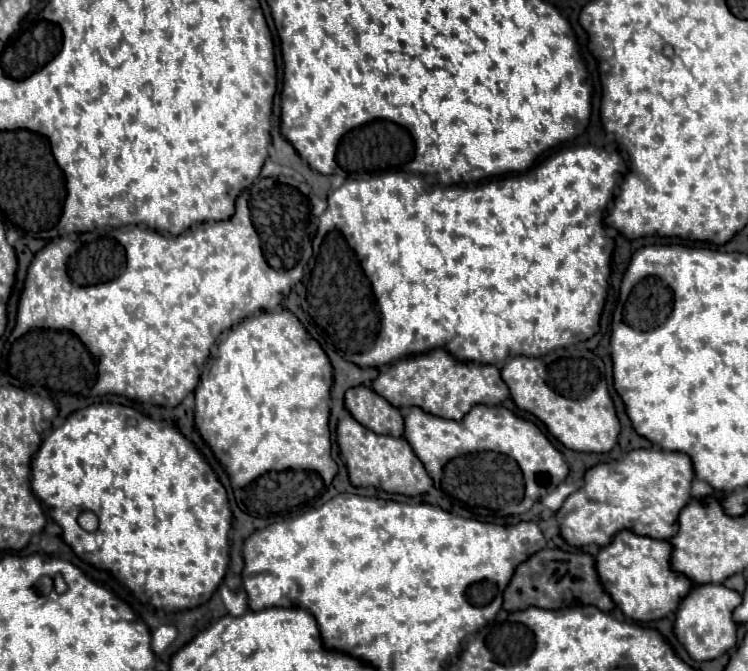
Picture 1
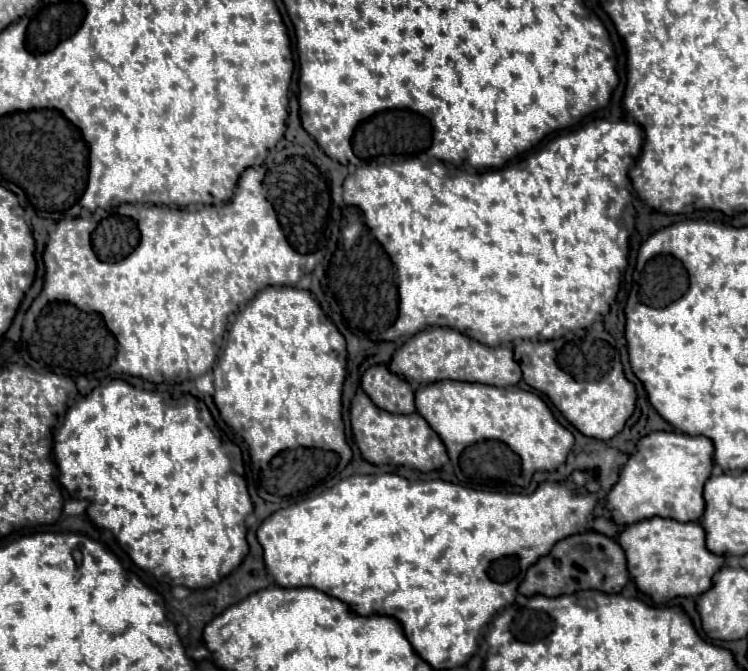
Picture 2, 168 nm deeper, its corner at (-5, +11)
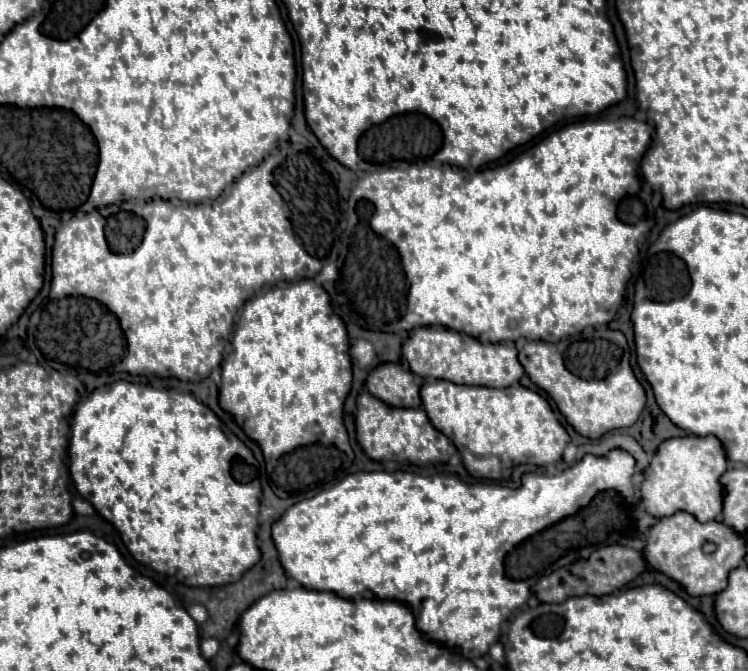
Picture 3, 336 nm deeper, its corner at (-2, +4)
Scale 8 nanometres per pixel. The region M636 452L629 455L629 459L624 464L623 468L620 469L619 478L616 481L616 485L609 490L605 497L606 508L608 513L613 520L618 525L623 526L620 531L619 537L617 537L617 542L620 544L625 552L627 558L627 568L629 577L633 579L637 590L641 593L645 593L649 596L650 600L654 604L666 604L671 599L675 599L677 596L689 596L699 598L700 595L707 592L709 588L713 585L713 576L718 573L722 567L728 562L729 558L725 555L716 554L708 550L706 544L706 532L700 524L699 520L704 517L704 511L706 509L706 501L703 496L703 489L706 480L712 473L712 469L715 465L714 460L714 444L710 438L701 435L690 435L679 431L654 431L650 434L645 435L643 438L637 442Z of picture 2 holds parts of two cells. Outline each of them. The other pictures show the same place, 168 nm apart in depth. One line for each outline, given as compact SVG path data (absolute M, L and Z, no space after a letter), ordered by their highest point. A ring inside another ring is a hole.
M654 431L637 442L636 452L620 469L616 485L605 497L606 508L611 520L621 526L627 526L647 518L672 518L678 522L699 522L704 517L706 501L703 489L706 480L715 465L714 444L710 438L701 435L690 435L679 431Z
M656 516L623 526L619 534L617 542L625 552L629 577L654 604L666 604L677 596L699 598L712 588L713 576L729 560L708 550L706 532L700 522L684 523Z

